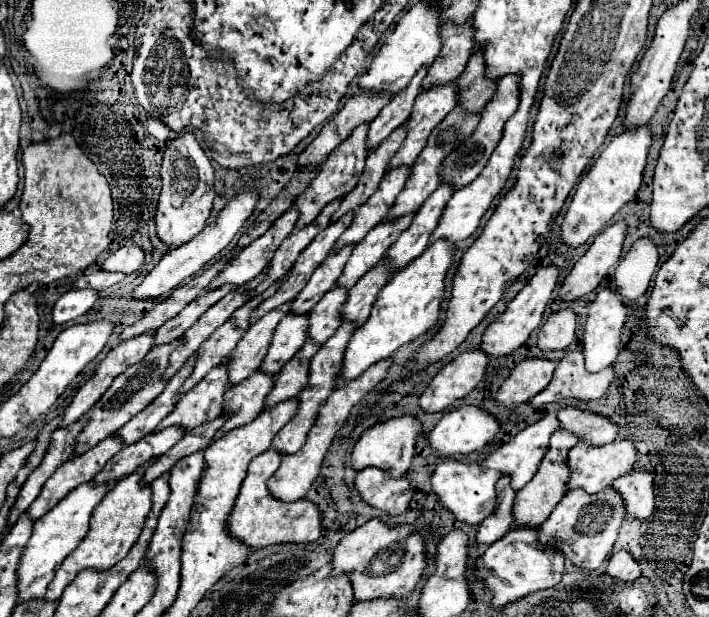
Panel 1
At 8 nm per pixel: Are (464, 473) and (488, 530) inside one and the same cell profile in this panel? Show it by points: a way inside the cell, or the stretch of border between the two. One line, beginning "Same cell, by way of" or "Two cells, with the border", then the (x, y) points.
Two cells, with the border (479, 525), (482, 520), (493, 514), (493, 511), (496, 509), (497, 496), (495, 485), (501, 477)

